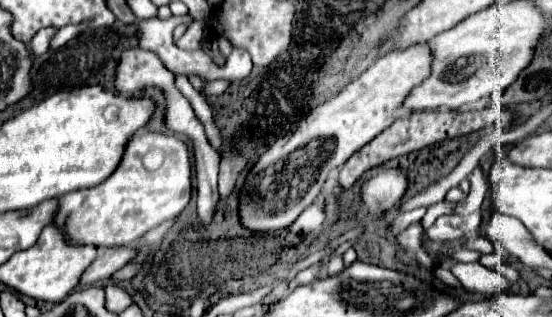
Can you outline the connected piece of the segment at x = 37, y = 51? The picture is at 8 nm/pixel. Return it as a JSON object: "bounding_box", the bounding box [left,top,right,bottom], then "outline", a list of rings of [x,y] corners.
{"bounding_box":[30,28,54,58],"outline":[[[44,28],[44,30],[40,30],[40,32],[32,38],[32,42],[30,42],[32,58],[38,57],[48,50],[48,42],[50,42],[50,36],[52,36],[52,34],[54,34],[54,28]]]}

